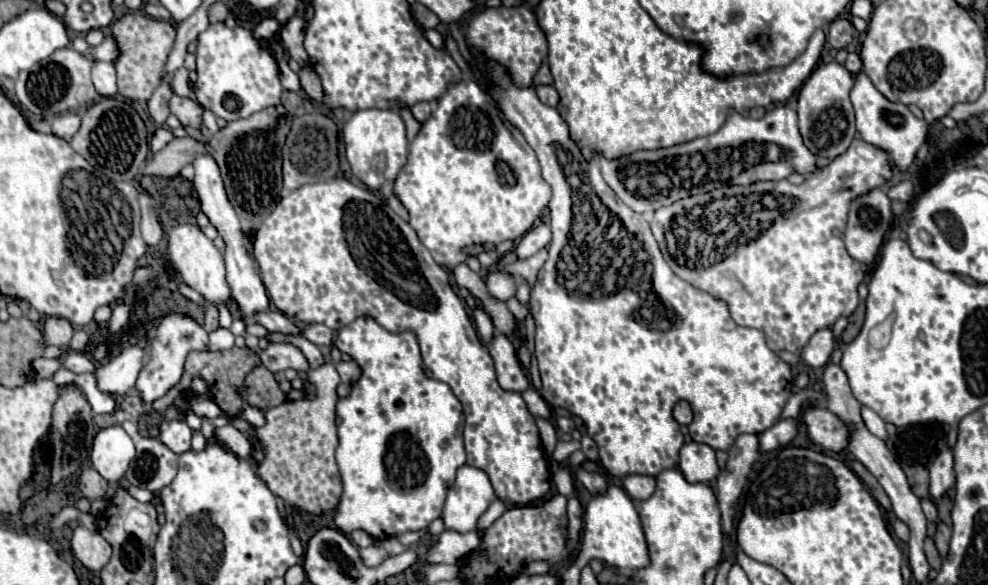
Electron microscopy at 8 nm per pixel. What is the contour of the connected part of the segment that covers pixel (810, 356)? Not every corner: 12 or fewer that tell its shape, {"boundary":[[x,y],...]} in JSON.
{"boundary":[[831,329],[817,331],[801,349],[801,361],[823,367],[833,351]]}

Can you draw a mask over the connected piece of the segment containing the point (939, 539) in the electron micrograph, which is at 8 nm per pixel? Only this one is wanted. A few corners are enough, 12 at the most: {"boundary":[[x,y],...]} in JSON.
{"boundary":[[937,523],[935,545],[941,557],[947,557],[951,527]]}

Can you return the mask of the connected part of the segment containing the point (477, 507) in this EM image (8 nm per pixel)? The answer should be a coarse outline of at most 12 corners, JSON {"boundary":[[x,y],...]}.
{"boundary":[[463,465],[449,487],[445,529],[475,531],[495,493],[487,475]]}

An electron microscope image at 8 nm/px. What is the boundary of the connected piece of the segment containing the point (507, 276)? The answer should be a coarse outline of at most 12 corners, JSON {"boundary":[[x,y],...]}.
{"boundary":[[495,269],[487,289],[495,299],[507,301],[517,293],[513,273]]}

